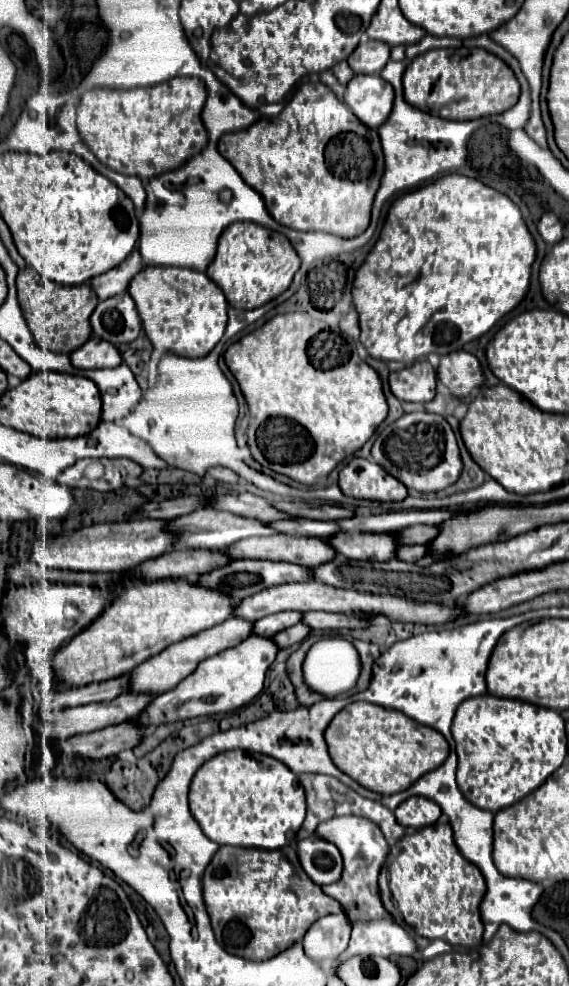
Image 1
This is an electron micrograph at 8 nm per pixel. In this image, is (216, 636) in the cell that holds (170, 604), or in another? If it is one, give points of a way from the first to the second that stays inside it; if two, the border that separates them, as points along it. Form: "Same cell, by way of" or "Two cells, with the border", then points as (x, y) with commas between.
Two cells, with the border (151, 657), (158, 655), (169, 645), (191, 638), (205, 629), (210, 629), (219, 625), (219, 623), (224, 623), (231, 617)

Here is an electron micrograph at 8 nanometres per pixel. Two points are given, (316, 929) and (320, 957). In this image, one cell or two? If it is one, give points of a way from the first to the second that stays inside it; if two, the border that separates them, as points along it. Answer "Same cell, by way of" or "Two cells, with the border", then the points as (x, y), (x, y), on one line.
Same cell, by way of (317, 943)

